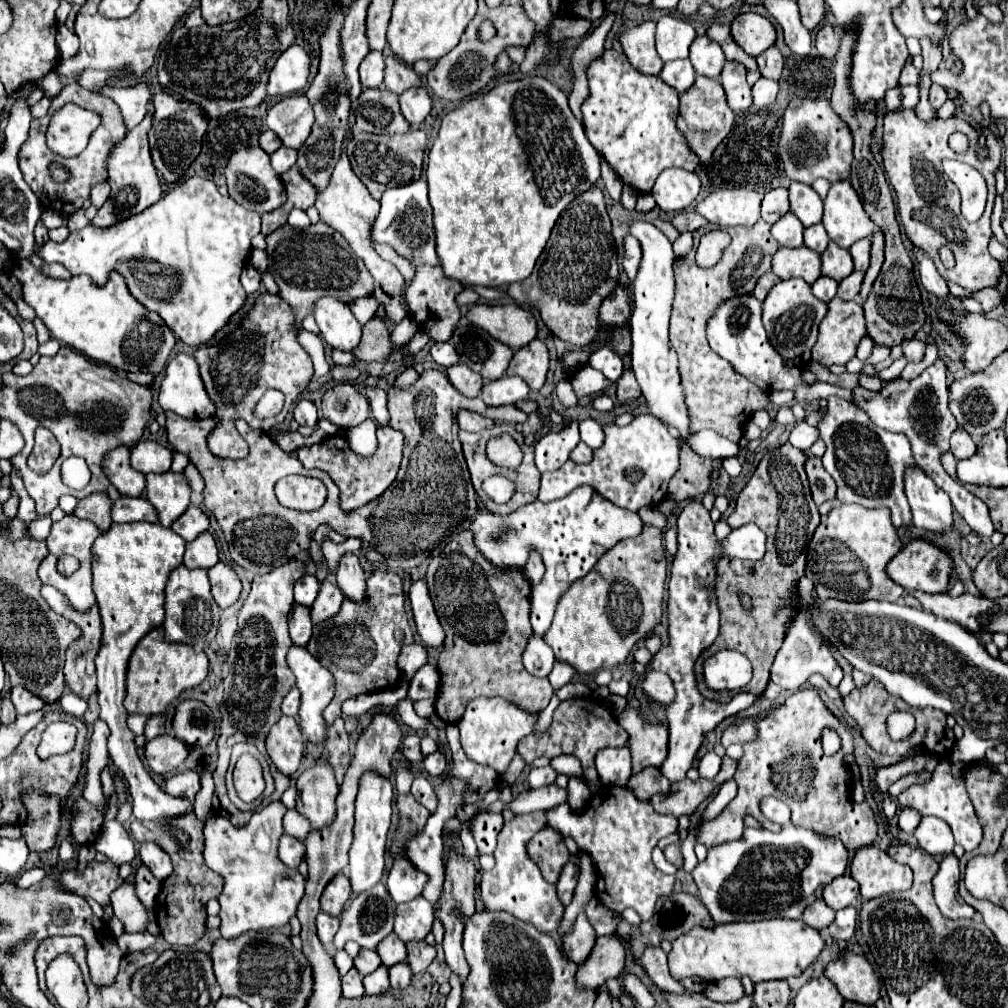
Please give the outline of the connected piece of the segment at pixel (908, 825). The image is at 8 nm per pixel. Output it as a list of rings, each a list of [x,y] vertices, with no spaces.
[[[902,808],[902,812],[898,814],[898,826],[900,826],[900,830],[912,834],[916,830],[920,818],[922,816],[918,812],[912,812],[912,808]]]

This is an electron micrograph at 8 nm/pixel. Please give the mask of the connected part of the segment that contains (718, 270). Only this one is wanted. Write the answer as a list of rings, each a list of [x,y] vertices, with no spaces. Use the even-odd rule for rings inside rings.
[[[758,220],[752,228],[720,228],[716,224],[706,224],[704,228],[698,228],[694,232],[694,248],[690,254],[686,254],[680,262],[676,258],[674,262],[674,276],[676,276],[676,298],[672,304],[672,318],[670,318],[670,344],[678,354],[678,370],[680,370],[680,384],[684,390],[684,404],[688,408],[690,416],[690,432],[698,432],[704,428],[716,430],[720,436],[738,442],[742,438],[742,430],[746,420],[750,420],[754,410],[766,408],[770,402],[766,394],[756,388],[750,380],[744,376],[736,376],[734,368],[722,360],[716,352],[708,348],[704,324],[708,316],[712,314],[712,308],[720,304],[720,300],[726,300],[728,296],[752,292],[756,280],[770,272],[772,268],[772,256],[778,250],[776,240],[770,234],[770,224],[764,220]],[[710,230],[724,230],[730,234],[732,242],[728,248],[724,248],[722,258],[712,268],[700,268],[694,262],[700,236]]]

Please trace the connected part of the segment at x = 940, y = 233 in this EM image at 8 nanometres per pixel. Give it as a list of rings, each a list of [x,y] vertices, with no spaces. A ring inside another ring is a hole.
[[[894,110],[894,112],[886,112],[884,116],[884,148],[882,148],[884,156],[884,170],[888,174],[888,180],[892,184],[892,188],[896,190],[896,204],[898,204],[898,212],[900,212],[900,222],[904,226],[904,232],[908,236],[908,240],[914,246],[920,246],[928,258],[934,260],[938,272],[942,278],[950,278],[956,284],[964,286],[966,290],[980,290],[980,288],[994,288],[996,278],[998,278],[998,262],[990,256],[988,252],[988,242],[990,242],[990,212],[994,206],[994,198],[996,198],[996,170],[1000,166],[1000,144],[998,138],[994,136],[994,132],[990,128],[982,128],[976,130],[972,128],[966,120],[962,118],[932,118],[932,120],[922,120],[916,116],[914,110]],[[954,132],[962,132],[968,136],[968,150],[964,154],[956,154],[950,146],[948,146],[948,136]],[[980,136],[986,136],[986,146],[990,148],[990,158],[986,162],[978,162],[974,148]],[[946,158],[956,158],[960,162],[966,162],[970,166],[974,166],[986,180],[988,184],[988,204],[986,210],[982,214],[982,218],[974,224],[966,222],[960,214],[960,192],[958,188],[950,182],[950,178],[940,172],[942,170],[942,160]],[[940,246],[948,246],[954,252],[956,258],[956,266],[952,270],[946,270],[942,266],[942,262],[938,260],[938,248]]]

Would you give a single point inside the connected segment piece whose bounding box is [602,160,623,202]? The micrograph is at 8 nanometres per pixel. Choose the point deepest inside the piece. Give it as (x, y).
(613, 185)

